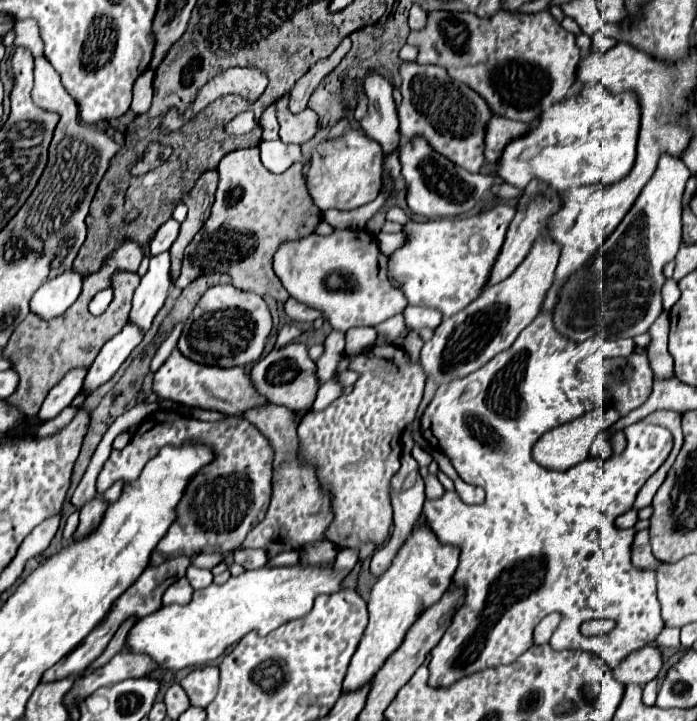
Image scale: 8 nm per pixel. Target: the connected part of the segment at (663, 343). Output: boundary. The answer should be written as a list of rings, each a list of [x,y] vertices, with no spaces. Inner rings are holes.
[[[662,311],[660,317],[654,321],[654,325],[650,325],[650,329],[648,329],[650,343],[646,347],[650,369],[656,379],[672,379],[674,377],[674,373],[672,373],[674,361],[672,361],[672,355],[668,353],[668,331],[670,331],[668,313]]]

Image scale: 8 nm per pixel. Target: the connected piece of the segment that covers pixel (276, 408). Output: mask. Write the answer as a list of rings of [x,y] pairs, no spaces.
[[[264,405],[264,409],[248,409],[244,417],[256,425],[272,443],[276,457],[274,457],[274,489],[272,489],[272,501],[268,507],[268,513],[262,523],[258,523],[242,543],[242,547],[260,547],[268,553],[268,557],[274,557],[282,551],[296,551],[304,543],[312,543],[318,539],[324,539],[324,529],[332,521],[330,501],[320,491],[320,485],[316,481],[316,475],[312,469],[302,467],[296,463],[298,457],[298,435],[296,435],[296,419],[290,409],[284,409],[284,405]]]

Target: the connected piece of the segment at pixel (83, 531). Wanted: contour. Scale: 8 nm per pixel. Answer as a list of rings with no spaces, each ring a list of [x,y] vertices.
[[[94,497],[92,501],[88,501],[88,503],[80,509],[80,525],[78,525],[78,529],[74,531],[72,539],[78,541],[78,539],[84,539],[86,535],[90,535],[90,533],[100,525],[100,521],[104,519],[106,507],[108,507],[108,505],[106,505],[100,497]]]

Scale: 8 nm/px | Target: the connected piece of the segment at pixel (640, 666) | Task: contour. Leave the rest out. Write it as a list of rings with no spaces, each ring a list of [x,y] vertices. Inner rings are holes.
[[[644,647],[628,655],[628,659],[624,659],[616,669],[612,669],[612,675],[616,677],[616,681],[624,685],[634,683],[644,687],[648,681],[652,681],[658,675],[660,667],[662,667],[660,651],[656,647]]]

